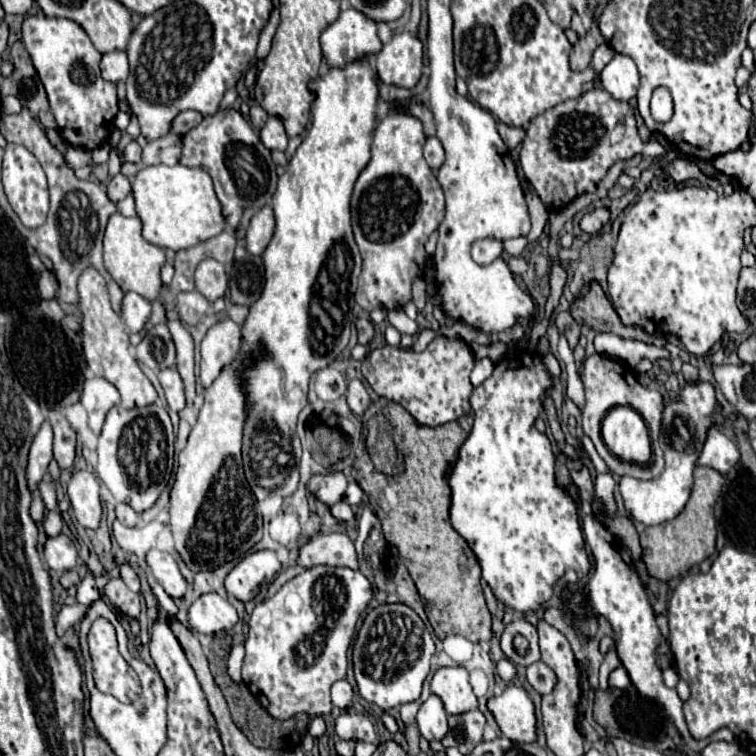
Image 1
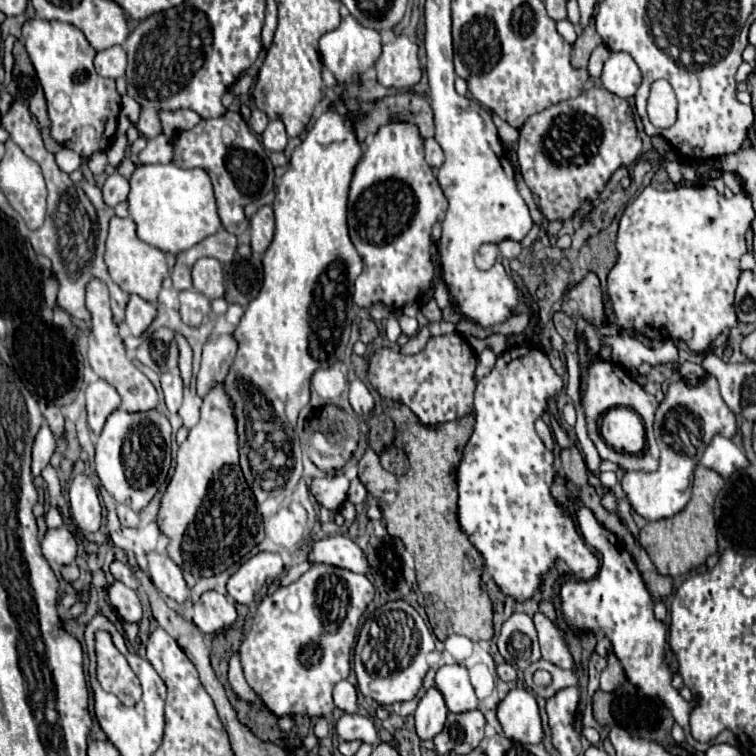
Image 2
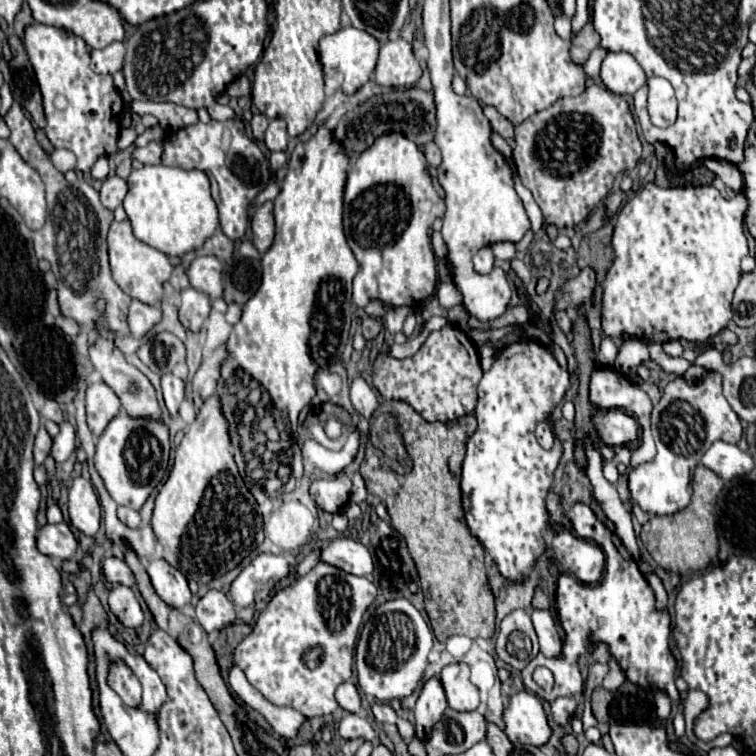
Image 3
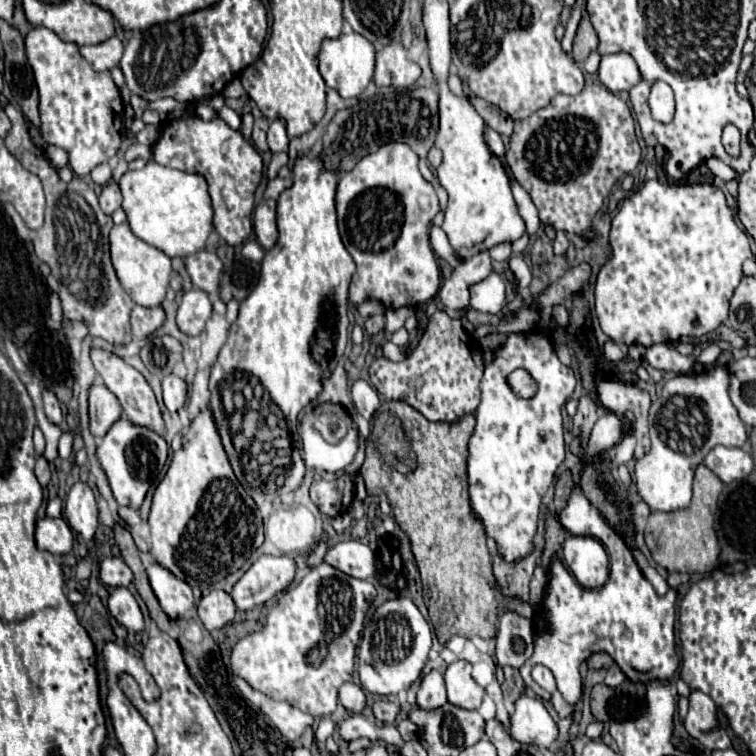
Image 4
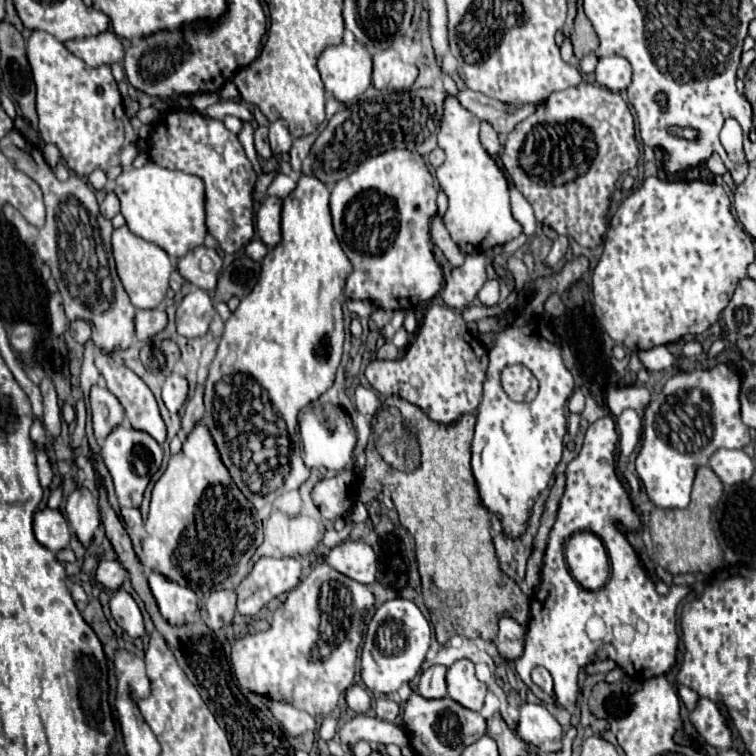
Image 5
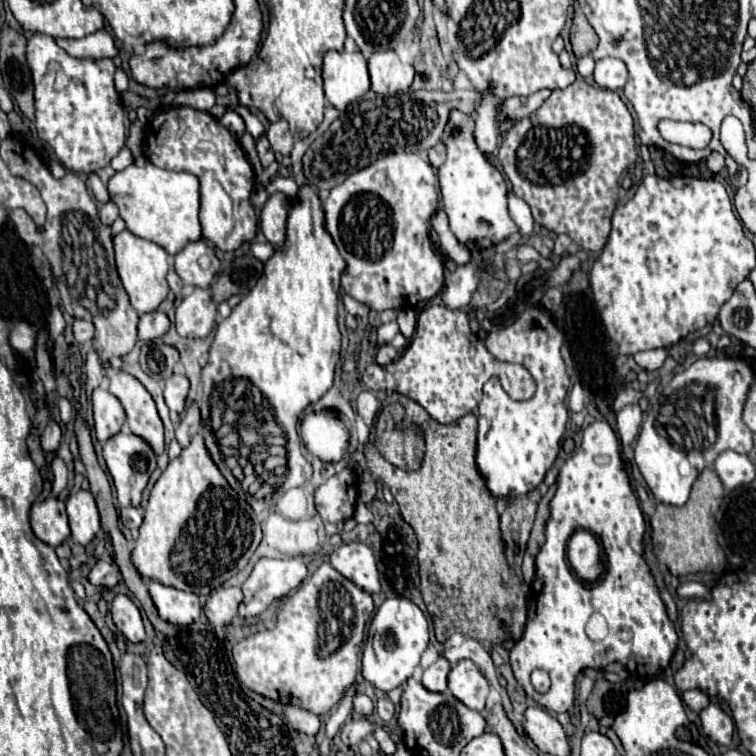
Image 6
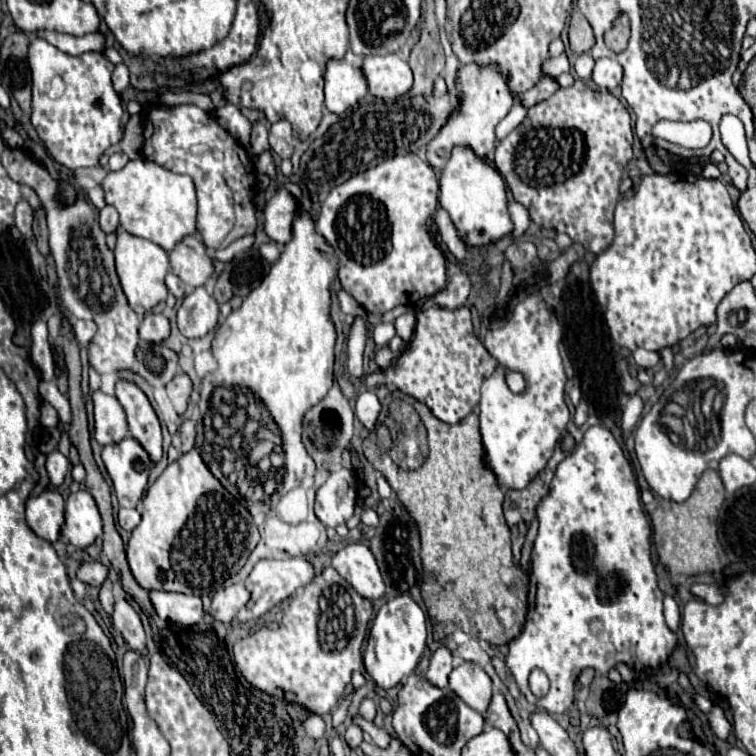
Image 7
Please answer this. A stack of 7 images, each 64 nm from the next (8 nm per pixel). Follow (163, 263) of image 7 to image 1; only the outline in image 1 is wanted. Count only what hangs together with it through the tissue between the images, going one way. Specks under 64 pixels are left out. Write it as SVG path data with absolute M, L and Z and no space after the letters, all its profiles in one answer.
M120 212L112 214L104 234L104 266L124 292L136 292L142 298L154 302L160 296L160 288L162 288L160 270L166 258L164 258L164 250L146 242L140 230L142 224L138 218L126 218Z

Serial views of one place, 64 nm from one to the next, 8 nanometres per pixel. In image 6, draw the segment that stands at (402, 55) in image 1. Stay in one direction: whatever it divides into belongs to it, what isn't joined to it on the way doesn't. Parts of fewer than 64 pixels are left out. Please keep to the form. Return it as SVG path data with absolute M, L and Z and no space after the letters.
M394 50L372 54L368 58L368 72L376 94L408 92L414 80L414 68L410 64L402 64Z

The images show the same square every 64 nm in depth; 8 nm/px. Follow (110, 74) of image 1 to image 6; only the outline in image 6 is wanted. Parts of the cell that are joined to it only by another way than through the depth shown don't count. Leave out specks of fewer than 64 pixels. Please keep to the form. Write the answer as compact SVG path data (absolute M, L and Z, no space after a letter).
M106 30L88 34L80 40L64 40L64 38L54 38L60 48L64 48L70 56L74 58L114 58L118 54L112 36Z

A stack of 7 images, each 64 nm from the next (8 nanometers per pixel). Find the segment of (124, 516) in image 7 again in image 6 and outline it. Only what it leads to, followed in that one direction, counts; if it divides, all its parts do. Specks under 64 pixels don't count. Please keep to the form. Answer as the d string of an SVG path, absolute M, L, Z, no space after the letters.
M132 506L130 508L122 508L120 510L120 520L128 530L134 530L134 528L138 528L142 524L142 514L140 514L138 508L132 508Z

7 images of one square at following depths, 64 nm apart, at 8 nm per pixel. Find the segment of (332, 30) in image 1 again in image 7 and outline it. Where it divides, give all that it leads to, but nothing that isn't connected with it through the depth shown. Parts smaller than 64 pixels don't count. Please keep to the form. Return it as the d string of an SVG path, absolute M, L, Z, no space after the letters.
M330 60L326 66L324 82L324 104L332 114L346 112L368 92L362 70L354 68L346 60Z

